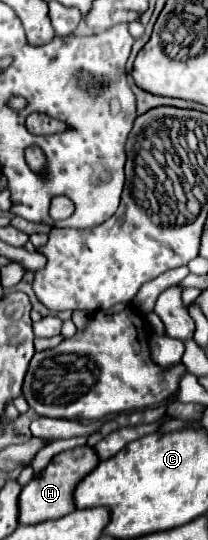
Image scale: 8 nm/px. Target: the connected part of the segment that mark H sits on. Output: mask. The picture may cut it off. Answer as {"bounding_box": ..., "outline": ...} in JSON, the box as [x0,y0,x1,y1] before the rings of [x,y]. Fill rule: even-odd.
{"bounding_box":[18,446,98,524],"outline":[[[80,446],[74,450],[66,450],[66,452],[56,454],[48,462],[48,466],[22,488],[22,492],[18,496],[18,510],[20,510],[18,522],[20,524],[40,524],[44,520],[62,518],[68,512],[72,512],[74,510],[72,490],[96,464],[98,464],[96,452],[88,446]]]}

